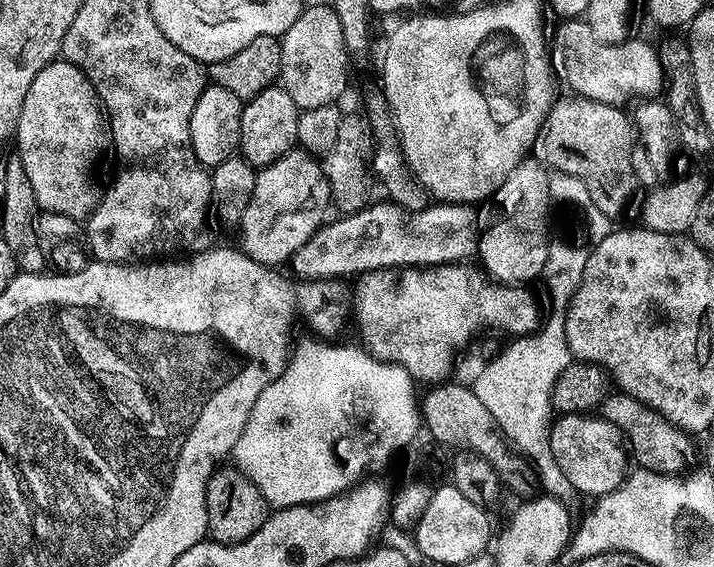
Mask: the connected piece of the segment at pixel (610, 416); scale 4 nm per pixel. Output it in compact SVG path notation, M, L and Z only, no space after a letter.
M612 390L599 401L599 419L610 422L620 428L625 441L630 445L630 456L641 468L648 468L651 472L679 473L684 455L691 450L692 444L687 435L670 423L662 414L658 414L650 406L638 402L630 394L619 390Z

